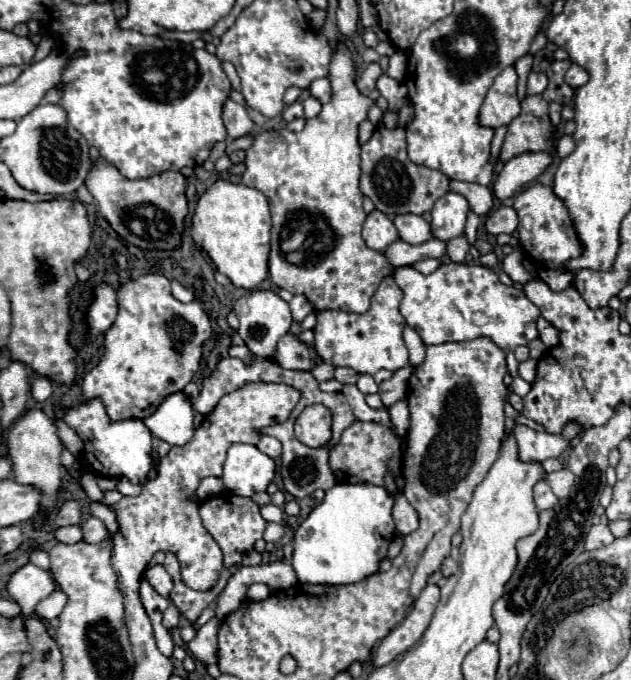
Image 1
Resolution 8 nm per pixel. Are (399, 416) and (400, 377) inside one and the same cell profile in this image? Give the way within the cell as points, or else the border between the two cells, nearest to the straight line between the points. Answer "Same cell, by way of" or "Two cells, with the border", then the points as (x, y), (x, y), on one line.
Two cells, with the border (387, 409), (390, 406), (392, 406), (392, 404), (395, 404), (396, 402), (405, 399)

